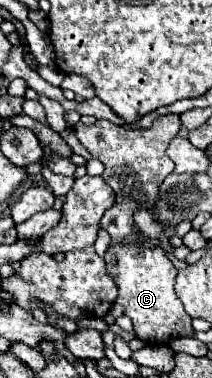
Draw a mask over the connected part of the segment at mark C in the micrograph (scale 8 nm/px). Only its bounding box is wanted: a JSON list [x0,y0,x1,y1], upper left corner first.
[105,242,193,344]

